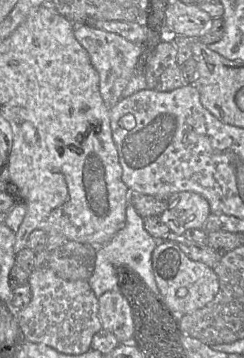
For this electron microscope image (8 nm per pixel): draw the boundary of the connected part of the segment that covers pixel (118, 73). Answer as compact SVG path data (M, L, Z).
M77 24L74 36L89 54L91 64L99 74L99 90L105 104L109 108L113 107L122 98L123 90L136 72L142 45L128 41L116 33L95 28L91 24Z

